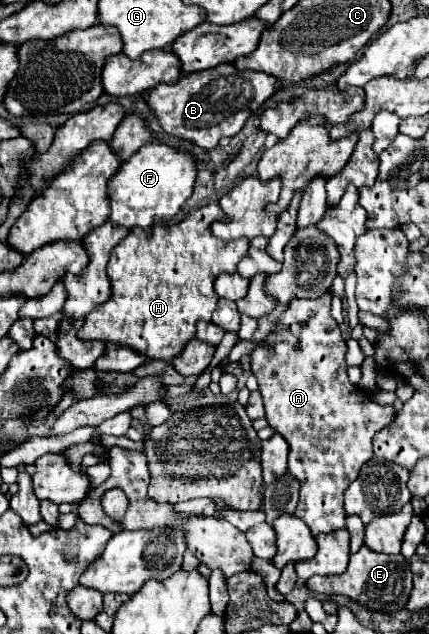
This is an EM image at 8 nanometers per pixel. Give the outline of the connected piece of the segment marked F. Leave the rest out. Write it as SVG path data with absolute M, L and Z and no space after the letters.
M149 142L141 146L119 170L109 178L109 204L113 224L125 226L129 230L143 228L147 234L153 224L161 218L173 218L183 202L191 196L195 182L195 162L191 154L179 152L167 144Z

